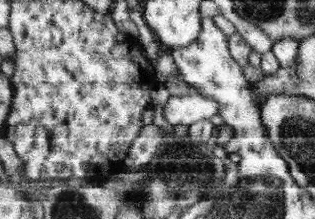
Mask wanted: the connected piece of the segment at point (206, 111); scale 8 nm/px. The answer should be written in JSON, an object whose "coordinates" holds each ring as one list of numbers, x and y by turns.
{"coordinates":[[191,87,190,94,171,96,164,105,164,118,170,125,192,125,192,121,212,119,220,115,220,102]]}

